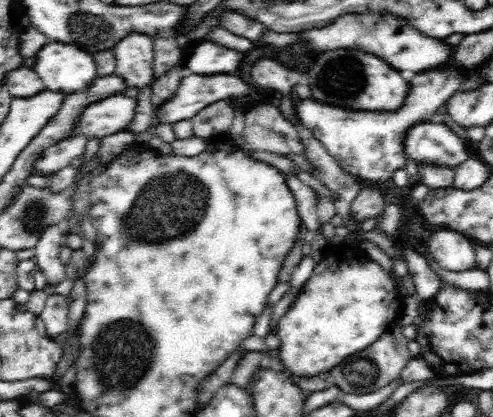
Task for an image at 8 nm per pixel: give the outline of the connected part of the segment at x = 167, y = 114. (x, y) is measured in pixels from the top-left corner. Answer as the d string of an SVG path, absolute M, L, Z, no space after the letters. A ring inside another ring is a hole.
M191 74L181 80L174 96L156 107L156 119L160 124L173 125L191 120L202 108L217 100L242 96L250 92L250 86L240 78L230 76L198 76Z

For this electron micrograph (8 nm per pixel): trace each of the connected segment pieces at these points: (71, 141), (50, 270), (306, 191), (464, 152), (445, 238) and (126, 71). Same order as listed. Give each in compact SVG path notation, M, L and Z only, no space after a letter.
M72 135L46 148L44 152L33 162L32 174L50 176L64 167L70 165L70 161L82 156L88 138Z
M58 224L46 225L34 247L37 265L48 283L56 283L66 278L65 266L60 263L58 253L65 243Z
M283 173L285 183L294 197L296 208L301 220L306 225L310 236L318 234L319 223L316 212L317 193L308 185L302 183L292 173Z
M443 123L414 126L404 143L410 158L436 167L455 169L471 158L471 148Z
M434 228L426 239L429 256L442 269L460 272L477 268L473 240L468 236L446 228Z
M140 32L122 40L115 48L115 75L119 76L126 88L151 88L157 79L154 69L153 40Z

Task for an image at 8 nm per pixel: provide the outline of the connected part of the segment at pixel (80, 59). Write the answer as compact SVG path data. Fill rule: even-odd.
M58 42L47 43L38 53L33 69L44 83L45 90L50 92L61 92L62 94L74 94L88 90L94 80L99 78L96 68L96 60L92 54L77 48L72 44L61 44Z

